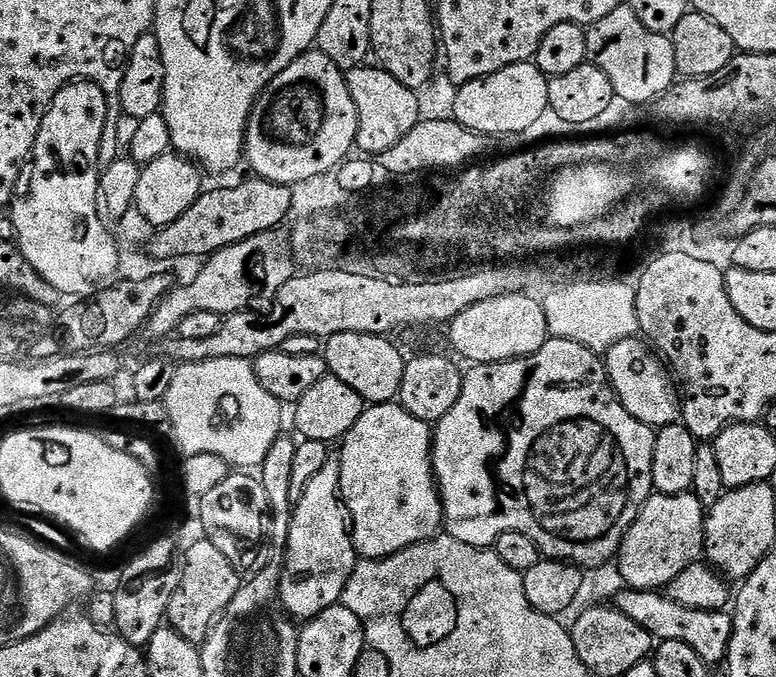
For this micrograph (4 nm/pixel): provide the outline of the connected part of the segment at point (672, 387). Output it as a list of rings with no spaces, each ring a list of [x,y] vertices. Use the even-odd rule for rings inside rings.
[[[633,338],[618,342],[603,357],[608,381],[626,410],[640,422],[653,428],[677,423],[682,416],[682,397],[674,377],[663,359],[643,339]]]

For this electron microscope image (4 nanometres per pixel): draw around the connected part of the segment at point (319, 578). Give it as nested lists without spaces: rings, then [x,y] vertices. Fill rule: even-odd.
[[[329,458],[326,466],[322,466],[322,470],[318,470],[318,474],[314,474],[314,478],[310,478],[306,490],[302,490],[302,498],[295,501],[288,531],[288,542],[283,552],[284,560],[282,559],[280,570],[278,603],[293,621],[313,620],[322,610],[341,603],[346,582],[350,578],[350,574],[358,567],[358,557],[352,541],[350,517],[346,511],[344,499],[340,497],[339,459]]]

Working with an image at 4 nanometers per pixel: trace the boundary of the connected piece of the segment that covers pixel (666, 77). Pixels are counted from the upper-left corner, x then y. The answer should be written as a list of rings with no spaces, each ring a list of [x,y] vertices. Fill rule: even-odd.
[[[625,6],[606,14],[602,22],[590,25],[587,34],[587,63],[598,66],[598,70],[610,78],[610,86],[614,86],[621,101],[624,99],[628,104],[651,105],[677,83],[671,35],[663,36],[654,34],[654,30],[646,30],[632,8]]]

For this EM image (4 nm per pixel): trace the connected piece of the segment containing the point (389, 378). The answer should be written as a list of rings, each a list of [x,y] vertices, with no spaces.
[[[334,334],[323,341],[322,355],[331,376],[346,382],[350,390],[364,399],[365,405],[391,404],[400,395],[406,356],[390,341],[388,336],[374,334]]]

